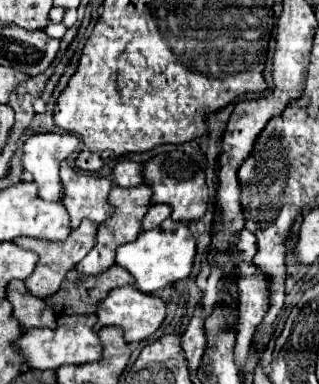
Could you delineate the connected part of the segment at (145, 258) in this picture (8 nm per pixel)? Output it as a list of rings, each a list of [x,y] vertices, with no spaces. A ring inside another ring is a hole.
[[[166,219],[150,231],[142,231],[136,241],[124,243],[116,249],[116,265],[124,267],[134,277],[134,287],[142,293],[152,293],[156,289],[168,287],[174,281],[186,279],[192,271],[196,255],[196,239],[188,231],[186,223]]]

